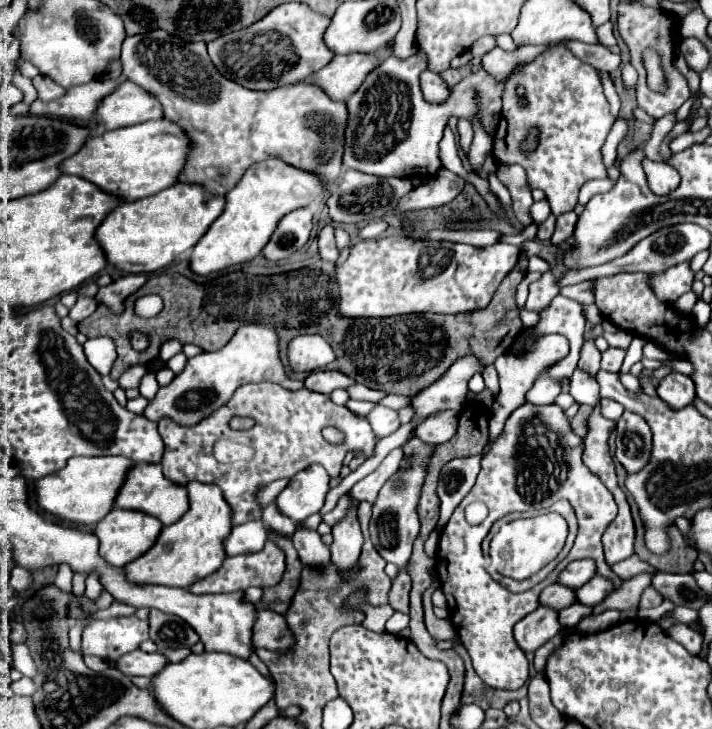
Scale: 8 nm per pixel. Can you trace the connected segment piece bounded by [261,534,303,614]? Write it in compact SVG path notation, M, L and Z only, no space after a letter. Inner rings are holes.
M269 534L269 538L275 540L275 544L285 552L287 568L283 572L283 580L277 586L265 588L261 606L283 614L291 606L291 596L295 596L295 588L299 586L299 572L303 570L303 564L301 564L301 560L299 560L299 556L297 556L289 538L281 538L277 534Z

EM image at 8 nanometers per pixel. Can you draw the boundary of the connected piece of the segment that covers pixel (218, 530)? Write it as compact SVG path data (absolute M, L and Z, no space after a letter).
M189 482L189 510L171 526L165 526L159 534L159 540L143 554L139 560L125 564L123 572L131 584L161 584L187 588L199 578L215 572L225 560L223 538L231 532L231 514L229 506L223 500L223 494L213 484Z

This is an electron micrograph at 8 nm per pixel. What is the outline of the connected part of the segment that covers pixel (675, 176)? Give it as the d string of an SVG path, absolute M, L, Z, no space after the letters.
M643 160L643 170L647 174L649 188L655 194L669 194L679 186L679 172L671 168L669 164L663 162L653 162L653 160Z

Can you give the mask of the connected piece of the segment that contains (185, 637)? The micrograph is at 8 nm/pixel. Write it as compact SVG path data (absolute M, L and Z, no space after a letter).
M151 610L149 614L149 636L159 650L191 648L195 642L199 642L197 632L183 618L159 610Z

